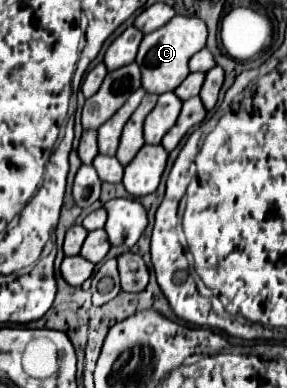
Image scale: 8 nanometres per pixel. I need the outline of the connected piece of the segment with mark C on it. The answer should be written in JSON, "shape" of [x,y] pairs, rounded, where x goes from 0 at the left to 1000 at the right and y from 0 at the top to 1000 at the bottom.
{"shape":[[[610,41],[582,67],[498,93],[470,160],[491,175],[491,222],[505,227],[505,237],[568,242],[610,232],[659,191],[652,155],[666,149],[666,139],[714,124],[714,103],[721,103],[721,67],[707,52],[679,41]]]}

